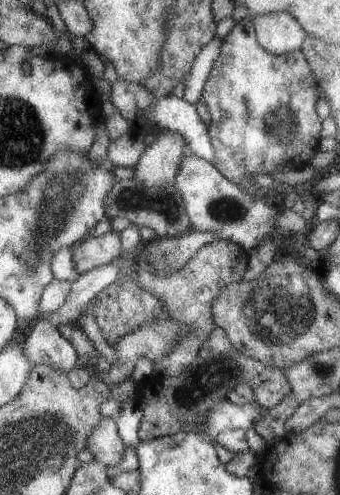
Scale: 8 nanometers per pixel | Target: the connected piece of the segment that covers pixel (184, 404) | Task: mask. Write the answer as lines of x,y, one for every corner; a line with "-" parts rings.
216,326
200,345
192,364
188,364
178,376
172,376
170,380
174,384
166,386
166,392
154,392
148,398
143,396
144,404
140,406
142,418
136,430
138,440
150,440
180,431
198,433
204,414
208,414
208,408
224,402
228,390
240,383
250,386
253,402
264,409
278,404
290,392
282,369
266,366
240,354
232,348
223,330

